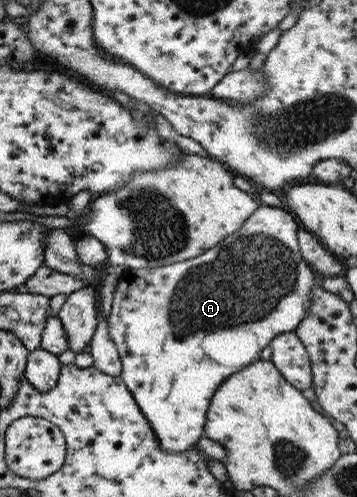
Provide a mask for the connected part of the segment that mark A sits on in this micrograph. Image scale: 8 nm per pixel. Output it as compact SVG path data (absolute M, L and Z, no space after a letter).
M257 207L253 213L243 221L242 227L235 233L231 233L225 239L221 239L217 245L196 255L195 257L176 261L170 265L155 268L125 269L119 276L117 285L111 294L111 310L107 317L108 336L116 348L120 363L122 364L121 378L127 391L131 392L137 407L143 417L147 419L159 447L166 452L174 454L178 451L187 450L189 446L197 443L202 435L208 403L216 387L232 373L242 370L250 363L259 360L262 349L277 335L292 332L302 317L307 313L308 297L311 288L315 287L313 271L309 269L303 256L299 253L296 243L297 223L293 217L275 209L275 207Z

